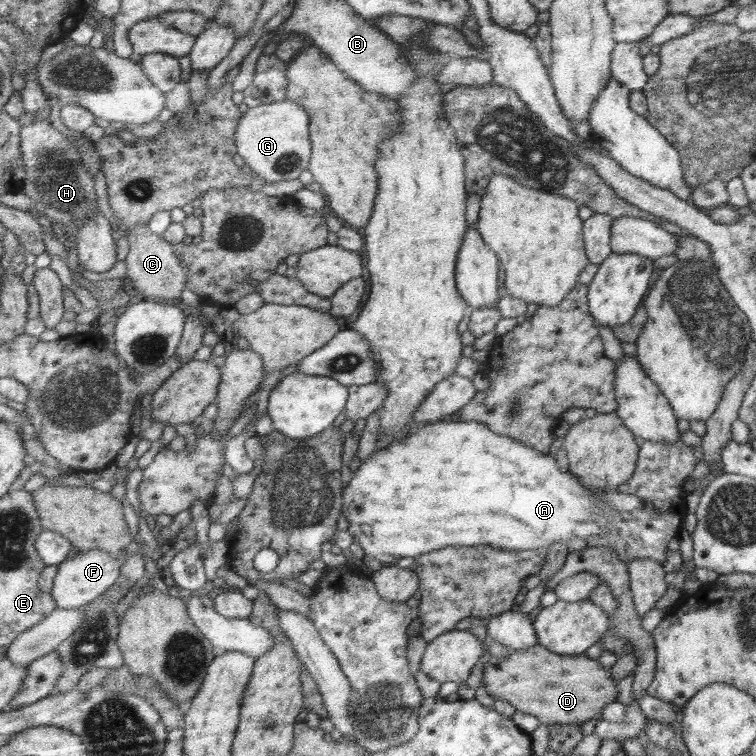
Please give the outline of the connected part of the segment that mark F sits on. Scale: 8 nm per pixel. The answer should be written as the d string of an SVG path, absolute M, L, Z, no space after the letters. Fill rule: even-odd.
M107 551L78 552L73 558L67 558L65 562L58 565L59 570L50 593L56 599L58 608L71 610L85 607L116 584L122 574L122 565L120 559L116 559Z

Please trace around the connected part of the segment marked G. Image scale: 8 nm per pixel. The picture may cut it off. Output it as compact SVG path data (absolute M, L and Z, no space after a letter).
M282 100L250 108L241 117L236 128L238 154L254 174L268 182L295 180L301 172L310 167L312 138L310 137L311 118L300 103Z

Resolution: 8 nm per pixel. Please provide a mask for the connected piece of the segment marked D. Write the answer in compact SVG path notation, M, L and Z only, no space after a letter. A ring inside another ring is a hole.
M535 643L523 650L513 649L512 653L499 658L492 656L484 665L482 679L486 685L487 693L493 699L503 699L510 703L517 712L531 714L538 722L544 725L581 725L593 716L600 716L600 710L608 702L615 701L618 681L614 680L608 669L601 666L595 659L589 659L584 654L565 655L555 654L544 646Z

